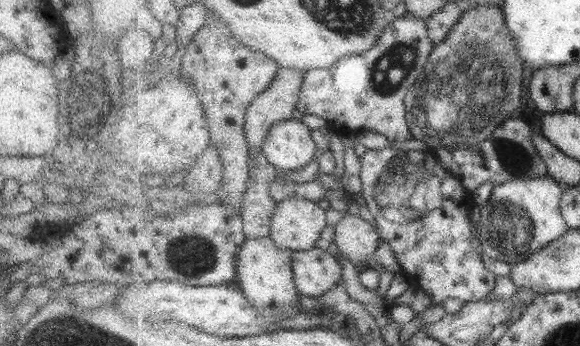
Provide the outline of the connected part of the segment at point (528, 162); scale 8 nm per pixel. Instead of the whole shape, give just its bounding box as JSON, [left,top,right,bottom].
[453,118,549,193]

